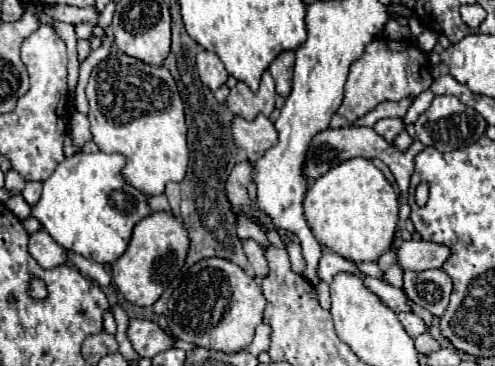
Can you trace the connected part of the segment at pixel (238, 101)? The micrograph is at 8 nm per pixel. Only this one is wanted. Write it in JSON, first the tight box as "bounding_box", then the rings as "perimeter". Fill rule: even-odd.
{"bounding_box":[226,72,276,120],"perimeter":[[[264,72],[258,92],[252,92],[244,82],[238,82],[236,88],[230,90],[226,104],[236,116],[254,120],[256,114],[270,116],[270,112],[274,110],[274,96],[276,96],[274,80],[272,80],[270,72]]]}

